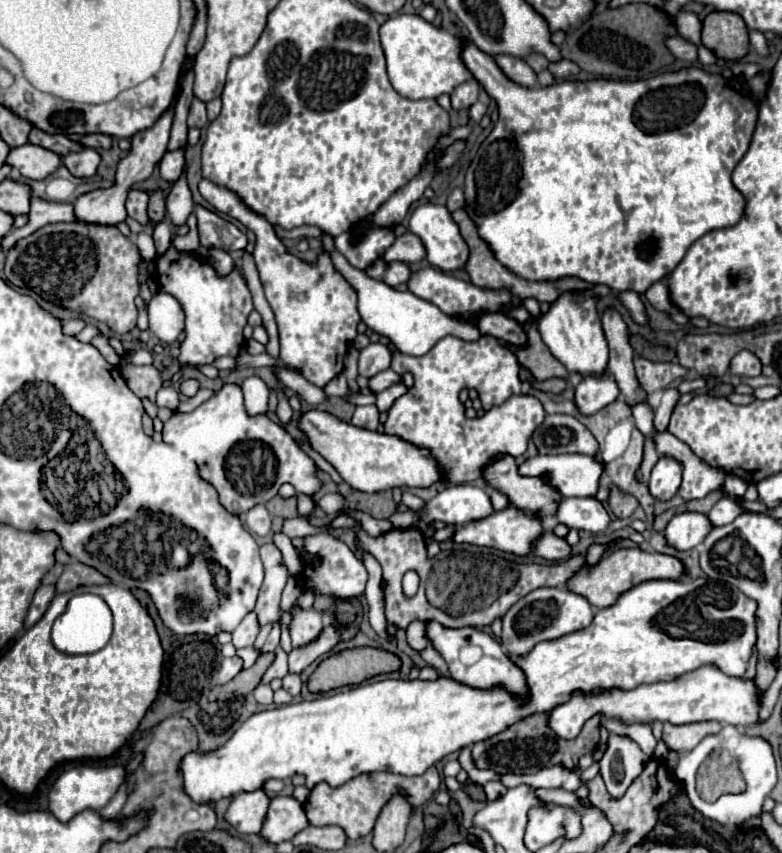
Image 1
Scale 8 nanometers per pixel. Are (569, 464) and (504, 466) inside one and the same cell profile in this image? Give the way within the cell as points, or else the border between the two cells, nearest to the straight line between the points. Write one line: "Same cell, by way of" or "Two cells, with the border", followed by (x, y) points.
Two cells, with the border (518, 460), (519, 475), (544, 478), (551, 487), (554, 487), (562, 495), (562, 498)

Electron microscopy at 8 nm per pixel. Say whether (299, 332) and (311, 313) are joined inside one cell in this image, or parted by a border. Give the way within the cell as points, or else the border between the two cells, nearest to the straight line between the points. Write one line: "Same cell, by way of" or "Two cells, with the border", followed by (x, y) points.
Same cell, by way of (303, 323)

